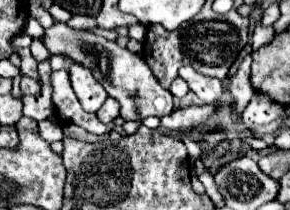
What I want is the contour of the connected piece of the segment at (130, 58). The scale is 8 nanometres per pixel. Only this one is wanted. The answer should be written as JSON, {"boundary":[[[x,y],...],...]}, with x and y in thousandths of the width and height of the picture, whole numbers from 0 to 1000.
{"boundary":[[[190,105],[176,133],[155,143],[148,210],[162,219],[169,257],[231,257],[238,286],[300,314],[328,352],[341,400],[369,429],[369,448],[410,476],[424,571],[493,581],[507,552],[562,562],[597,524],[590,438],[541,390],[541,371],[528,362],[486,257],[459,257],[438,229],[410,229],[397,200],[376,200],[300,143],[252,143],[210,105]]]}

